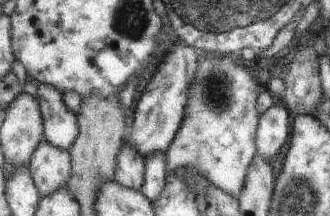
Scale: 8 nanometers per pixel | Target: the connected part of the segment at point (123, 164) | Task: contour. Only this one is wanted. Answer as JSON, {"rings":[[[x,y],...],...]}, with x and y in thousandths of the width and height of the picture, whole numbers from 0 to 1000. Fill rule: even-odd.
{"rings":[[[382,657],[361,708],[361,764],[352,829],[385,866],[430,884],[442,843],[442,727],[427,718],[403,671]]]}

